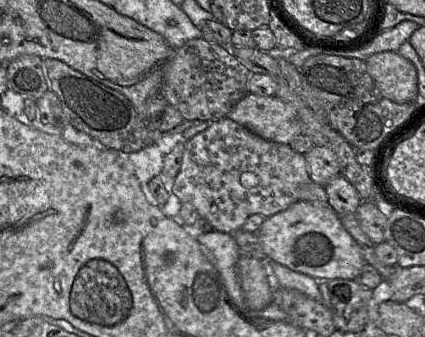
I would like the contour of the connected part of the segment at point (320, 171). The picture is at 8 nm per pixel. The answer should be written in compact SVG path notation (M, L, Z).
M314 145L304 156L314 183L326 186L334 177L340 175L339 159L332 150Z

